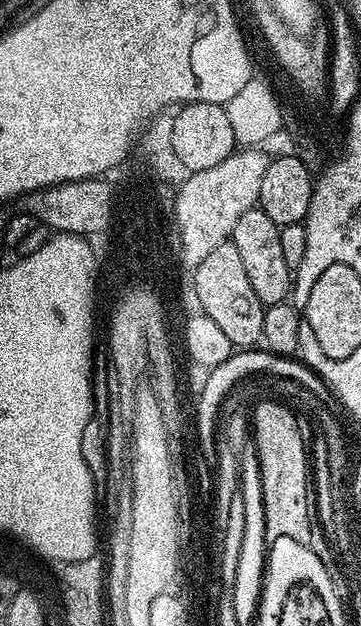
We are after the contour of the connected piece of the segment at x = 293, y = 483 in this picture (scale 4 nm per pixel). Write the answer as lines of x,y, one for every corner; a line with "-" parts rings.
259,402
252,407
253,418
251,414
251,432
253,428
252,441
257,447
257,462
261,466
261,491
263,492
263,516
265,517
265,537
266,539
272,540
275,538
290,538
295,540
299,544
304,546
313,546
315,540
313,540
313,530
315,532
315,510
311,505
311,454
307,449
307,442
305,446
305,438
301,435
301,426
297,423
298,415
294,413
292,409
289,409
283,403
273,402

